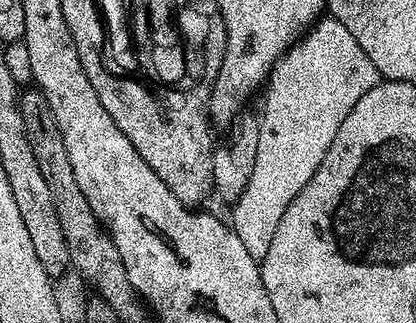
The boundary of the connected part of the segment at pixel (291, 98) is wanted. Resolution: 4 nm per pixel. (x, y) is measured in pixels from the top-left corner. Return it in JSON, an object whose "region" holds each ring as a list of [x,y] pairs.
{"region":[[[330,16],[320,17],[314,27],[275,63],[265,86],[267,99],[263,102],[263,123],[257,126],[259,143],[253,176],[243,195],[234,202],[232,210],[235,211],[229,217],[237,240],[245,244],[249,256],[261,260],[265,252],[269,252],[269,244],[273,244],[273,232],[277,232],[277,224],[281,224],[285,208],[289,208],[297,192],[301,192],[313,172],[317,172],[321,160],[325,160],[325,152],[329,152],[329,144],[333,144],[333,136],[337,136],[337,128],[341,128],[353,104],[357,104],[357,100],[361,100],[361,96],[365,96],[365,92],[369,92],[369,88],[373,88],[380,78],[373,60],[361,52],[361,44],[353,40],[349,28]]]}

